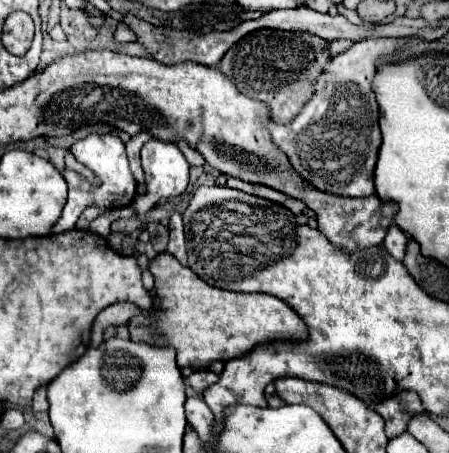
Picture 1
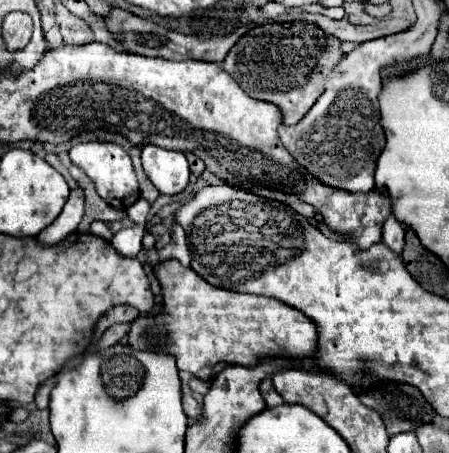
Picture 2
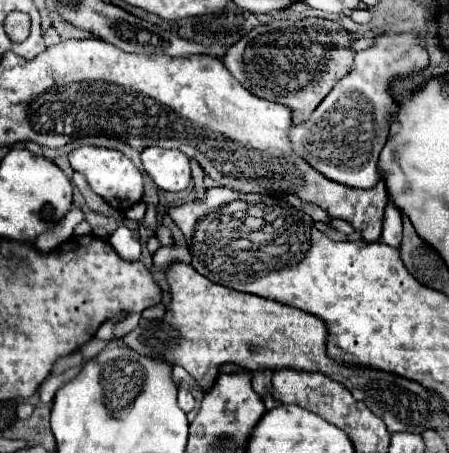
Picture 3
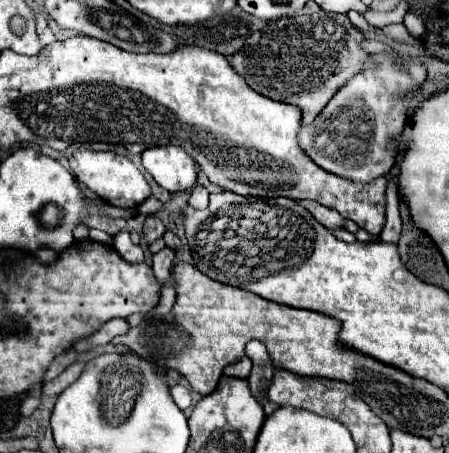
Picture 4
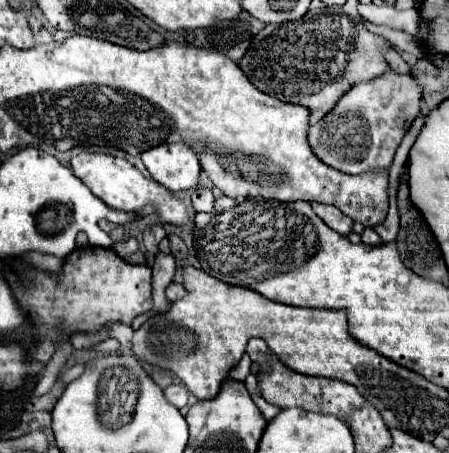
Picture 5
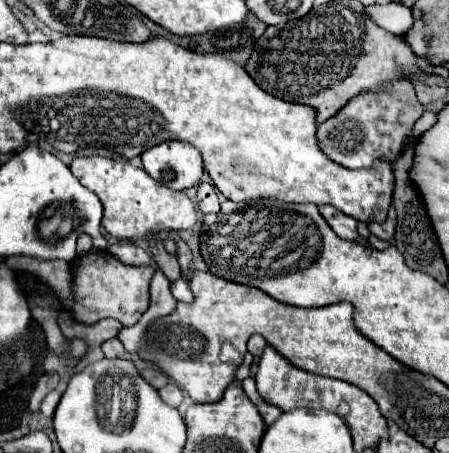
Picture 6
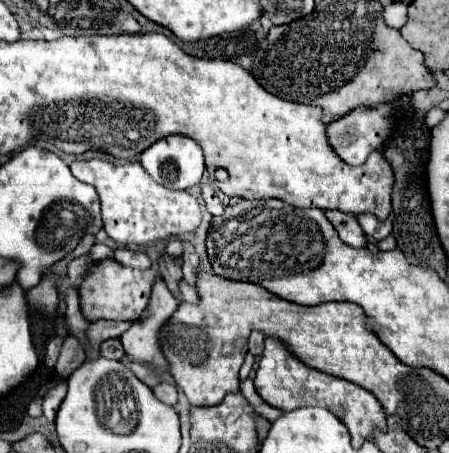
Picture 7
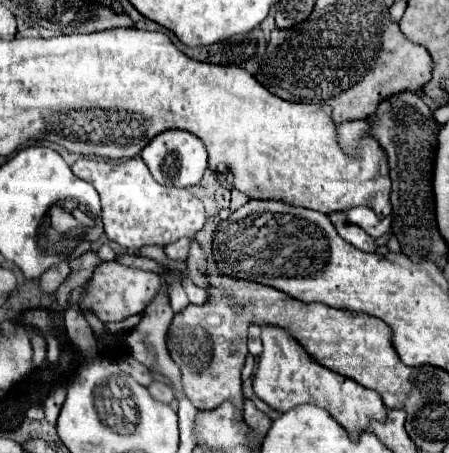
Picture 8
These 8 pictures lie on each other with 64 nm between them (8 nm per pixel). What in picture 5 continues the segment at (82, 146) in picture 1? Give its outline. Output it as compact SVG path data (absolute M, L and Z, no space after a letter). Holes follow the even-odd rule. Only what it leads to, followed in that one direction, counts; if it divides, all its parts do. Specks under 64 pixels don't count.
M76 154L72 160L72 170L74 174L108 206L116 208L116 210L124 210L124 212L140 212L146 204L154 204L156 214L170 224L188 224L192 222L192 214L190 210L172 196L172 192L168 192L164 186L160 186L154 180L144 178L144 174L134 168L126 158L116 158L110 154Z

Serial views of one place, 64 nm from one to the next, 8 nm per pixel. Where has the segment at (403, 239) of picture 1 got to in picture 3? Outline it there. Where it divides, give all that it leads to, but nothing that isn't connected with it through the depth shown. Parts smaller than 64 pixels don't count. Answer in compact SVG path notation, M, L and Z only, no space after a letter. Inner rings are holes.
M392 204L386 206L384 228L382 228L382 238L380 240L384 244L392 246L392 248L398 248L400 242L402 242L402 218L400 218L400 212Z

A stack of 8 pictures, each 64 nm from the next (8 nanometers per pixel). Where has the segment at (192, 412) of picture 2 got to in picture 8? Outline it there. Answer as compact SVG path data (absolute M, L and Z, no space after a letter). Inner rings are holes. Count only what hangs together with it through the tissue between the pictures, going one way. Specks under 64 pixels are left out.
M152 382L152 384L148 386L148 390L150 390L150 394L152 394L156 400L160 400L160 402L164 402L164 404L170 404L170 402L174 400L174 388L168 386L168 384L164 384L164 382Z

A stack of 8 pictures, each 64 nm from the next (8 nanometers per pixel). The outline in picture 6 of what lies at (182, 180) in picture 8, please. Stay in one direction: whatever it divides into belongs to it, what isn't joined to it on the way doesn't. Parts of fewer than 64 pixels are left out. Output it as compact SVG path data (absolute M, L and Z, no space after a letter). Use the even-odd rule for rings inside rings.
M180 140L162 142L148 148L142 156L144 170L164 186L172 190L186 190L200 184L204 174L200 152Z

